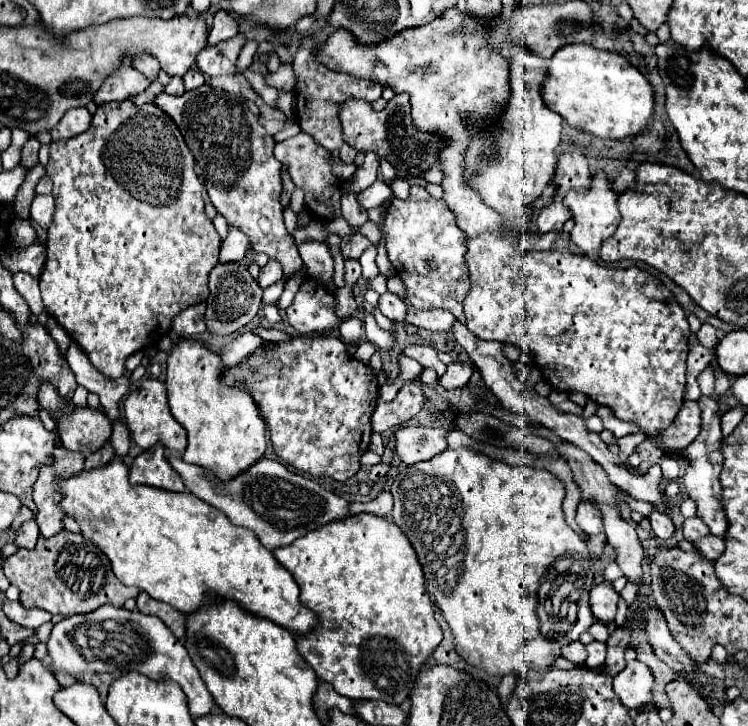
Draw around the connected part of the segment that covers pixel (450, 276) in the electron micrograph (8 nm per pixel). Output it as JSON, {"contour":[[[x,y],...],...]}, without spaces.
{"contour":[[[414,185],[406,201],[392,199],[384,219],[388,257],[408,289],[408,303],[416,309],[448,309],[464,323],[462,301],[470,289],[464,255],[468,251],[466,233],[456,225],[444,199],[434,199],[424,187]]]}

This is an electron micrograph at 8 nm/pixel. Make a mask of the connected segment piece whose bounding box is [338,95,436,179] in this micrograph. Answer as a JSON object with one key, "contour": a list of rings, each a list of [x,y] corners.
{"contour":[[[396,95],[382,111],[374,111],[370,103],[350,99],[348,103],[340,105],[338,115],[342,121],[344,141],[348,141],[348,145],[352,145],[356,151],[376,151],[380,157],[388,159],[398,171],[400,179],[420,175],[432,167],[432,163],[436,163],[436,141],[432,141],[432,137],[426,133],[416,133],[416,129],[412,129],[408,95]]]}

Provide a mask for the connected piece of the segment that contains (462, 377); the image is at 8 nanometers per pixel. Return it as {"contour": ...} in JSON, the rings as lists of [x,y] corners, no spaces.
{"contour":[[[454,363],[454,365],[448,365],[446,373],[438,379],[438,385],[444,389],[458,389],[458,387],[464,387],[468,383],[470,375],[472,375],[470,365]]]}

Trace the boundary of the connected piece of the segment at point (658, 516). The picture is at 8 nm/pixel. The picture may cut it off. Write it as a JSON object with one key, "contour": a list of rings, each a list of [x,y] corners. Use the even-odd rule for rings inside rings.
{"contour":[[[654,509],[650,513],[650,525],[652,525],[652,531],[660,537],[660,539],[670,539],[672,533],[674,533],[674,523],[672,519],[666,515],[666,513],[660,513],[658,509]]]}

